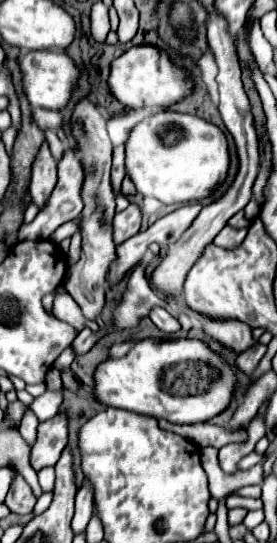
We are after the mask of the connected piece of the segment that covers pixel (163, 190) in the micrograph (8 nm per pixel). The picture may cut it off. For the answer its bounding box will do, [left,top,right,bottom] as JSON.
[124,111,228,205]

